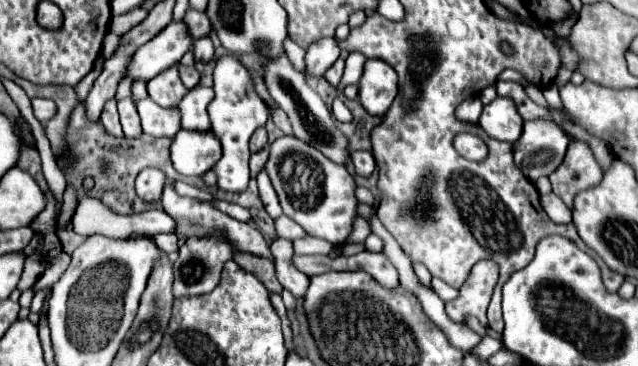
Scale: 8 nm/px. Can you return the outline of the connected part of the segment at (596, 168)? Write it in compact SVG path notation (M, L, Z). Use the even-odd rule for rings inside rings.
M571 140L565 160L561 166L549 176L553 184L553 192L571 208L577 192L593 188L601 182L603 170L595 160L587 142Z

